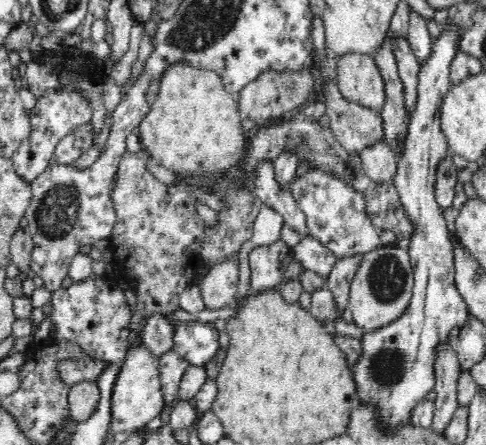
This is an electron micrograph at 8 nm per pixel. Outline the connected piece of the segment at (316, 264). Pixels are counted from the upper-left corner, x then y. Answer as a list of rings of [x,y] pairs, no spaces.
[[[310,234],[301,237],[300,242],[292,247],[292,252],[293,259],[303,266],[304,270],[314,271],[324,277],[328,276],[337,261],[334,251]]]

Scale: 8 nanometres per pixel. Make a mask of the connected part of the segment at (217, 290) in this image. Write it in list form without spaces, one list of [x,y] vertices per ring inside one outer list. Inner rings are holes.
[[[226,259],[209,266],[204,278],[197,282],[201,288],[204,308],[218,310],[235,301],[238,288],[238,259]]]

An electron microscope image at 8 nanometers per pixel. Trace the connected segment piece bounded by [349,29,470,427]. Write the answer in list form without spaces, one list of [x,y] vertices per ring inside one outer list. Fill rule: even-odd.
[[[445,29],[433,44],[431,58],[426,65],[420,66],[419,100],[406,125],[403,157],[392,180],[404,211],[414,225],[414,232],[409,235],[411,241],[408,250],[414,277],[411,302],[403,316],[390,325],[374,332],[365,332],[361,338],[362,356],[354,364],[349,364],[355,377],[358,400],[374,403],[378,407],[378,414],[392,427],[410,423],[413,407],[435,387],[436,347],[448,341],[450,330],[456,326],[460,330],[470,316],[469,308],[457,290],[454,246],[446,228],[443,210],[434,194],[436,170],[440,162],[451,155],[448,139],[440,129],[440,108],[453,86],[449,76],[450,65],[459,52],[457,40],[460,35],[456,29]]]

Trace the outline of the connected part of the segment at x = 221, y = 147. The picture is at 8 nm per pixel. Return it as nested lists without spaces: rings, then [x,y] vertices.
[[[173,63],[160,78],[160,92],[150,104],[150,112],[141,119],[136,131],[143,146],[145,157],[168,170],[180,180],[190,180],[196,175],[222,174],[240,163],[246,147],[246,132],[242,129],[242,114],[237,98],[230,95],[221,82],[220,75],[206,69],[192,67],[190,63]]]

